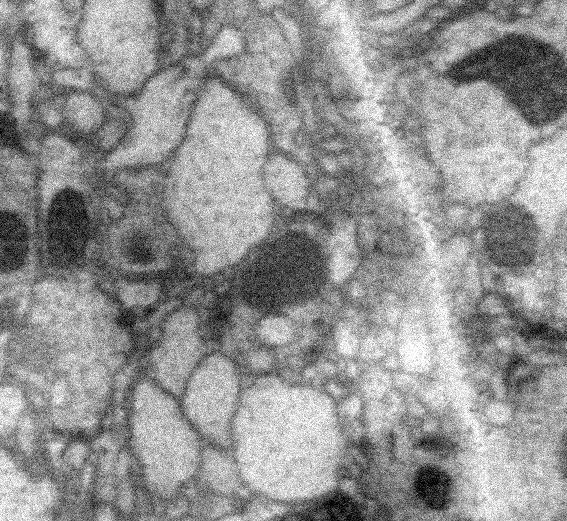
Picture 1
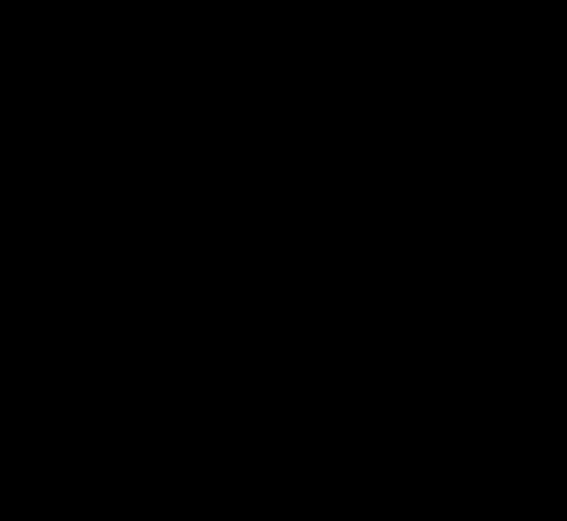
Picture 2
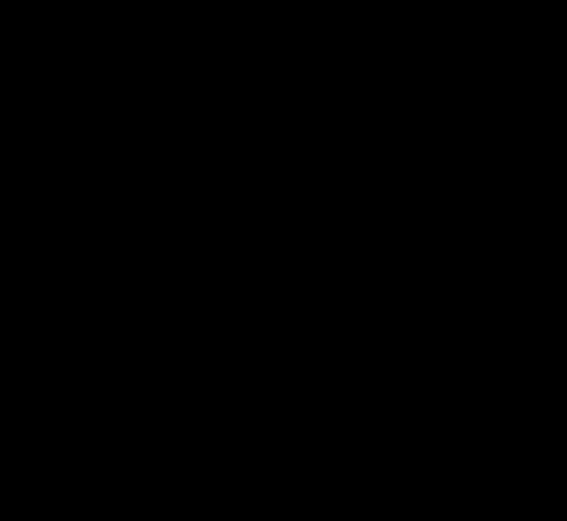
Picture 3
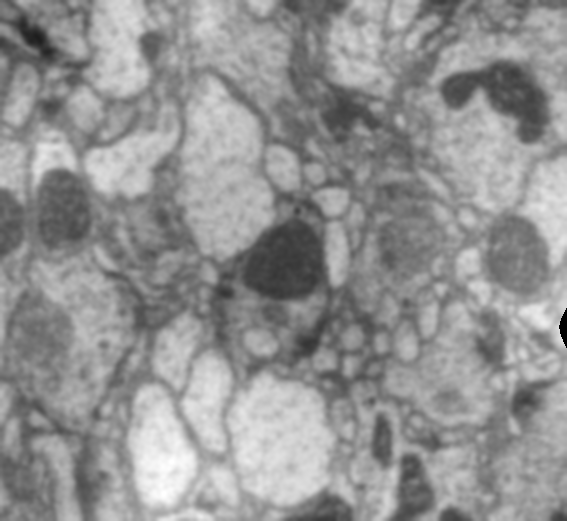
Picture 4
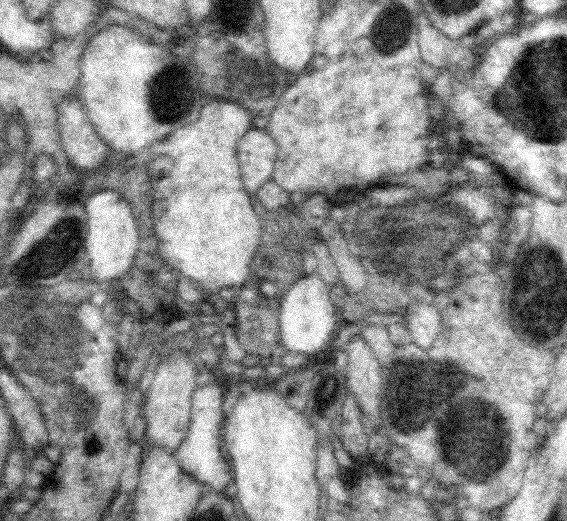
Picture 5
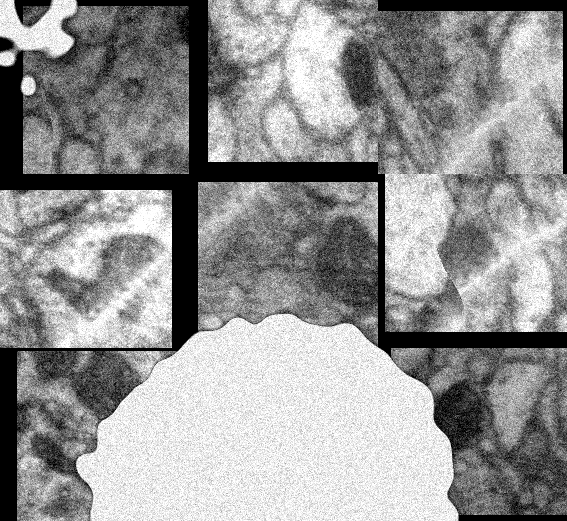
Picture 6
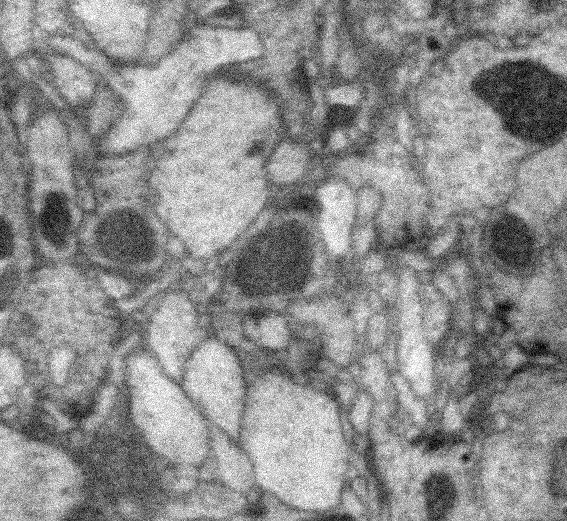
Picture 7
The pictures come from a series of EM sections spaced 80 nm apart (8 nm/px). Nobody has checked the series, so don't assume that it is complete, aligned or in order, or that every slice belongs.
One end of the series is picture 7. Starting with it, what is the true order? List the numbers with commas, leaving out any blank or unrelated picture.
7, 1, 4, 6, 5

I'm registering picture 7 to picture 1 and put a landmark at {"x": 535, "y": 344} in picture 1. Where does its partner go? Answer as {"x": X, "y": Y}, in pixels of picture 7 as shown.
{"x": 545, "y": 356}

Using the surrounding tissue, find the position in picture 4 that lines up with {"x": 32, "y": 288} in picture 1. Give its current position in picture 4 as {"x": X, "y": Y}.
{"x": 36, "y": 263}

